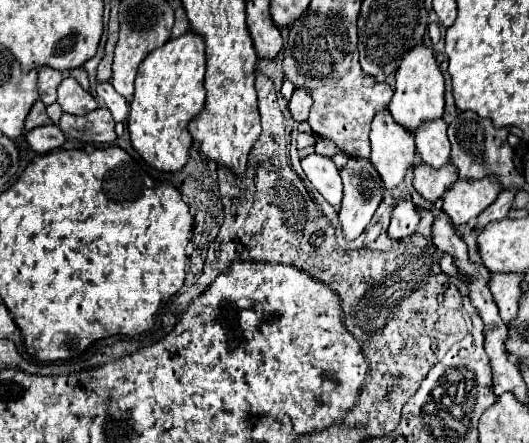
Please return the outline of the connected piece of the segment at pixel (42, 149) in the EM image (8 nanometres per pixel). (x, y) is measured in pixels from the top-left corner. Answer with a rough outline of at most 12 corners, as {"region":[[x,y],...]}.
{"region":[[57,125],[35,127],[25,137],[37,153],[59,149],[65,137]]}

